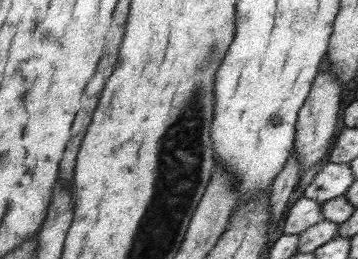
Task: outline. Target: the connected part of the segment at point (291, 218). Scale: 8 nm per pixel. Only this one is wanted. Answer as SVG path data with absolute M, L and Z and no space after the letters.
M300 197L288 210L284 224L282 224L282 234L300 234L310 226L322 222L325 218L321 209L322 202Z

